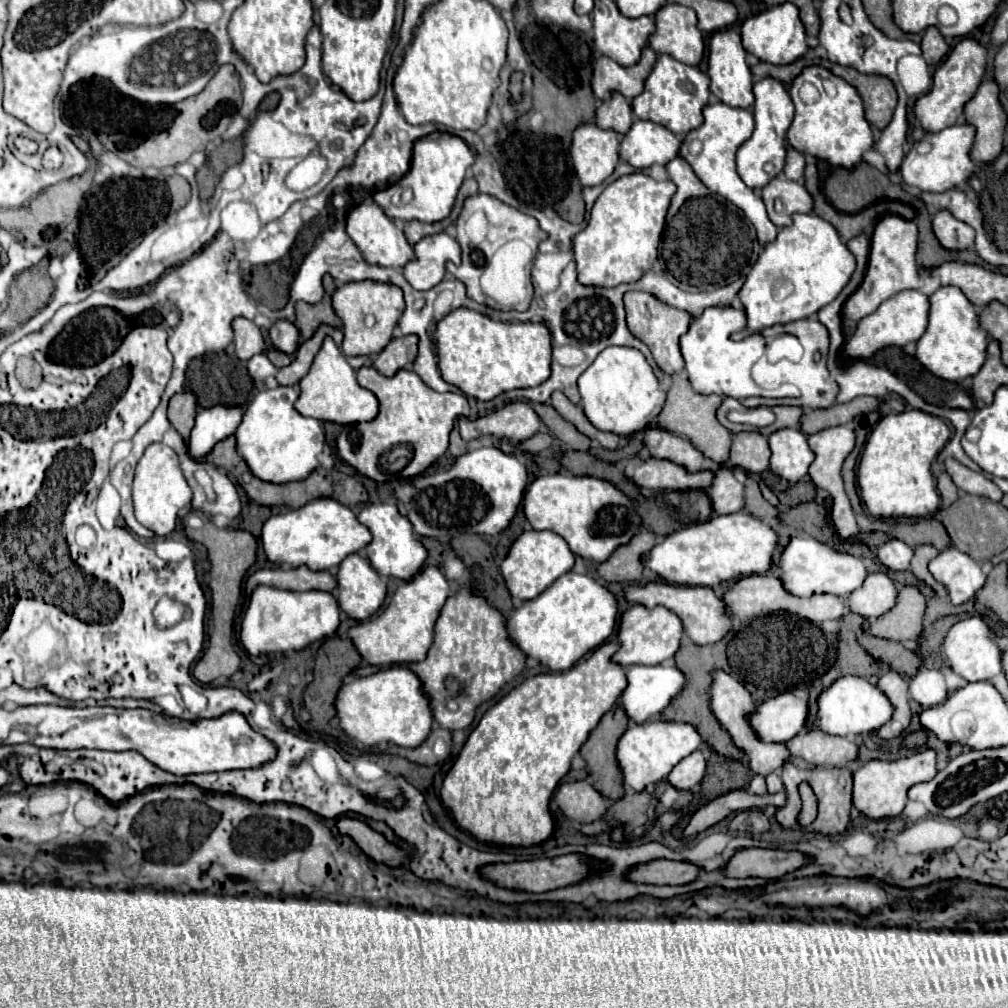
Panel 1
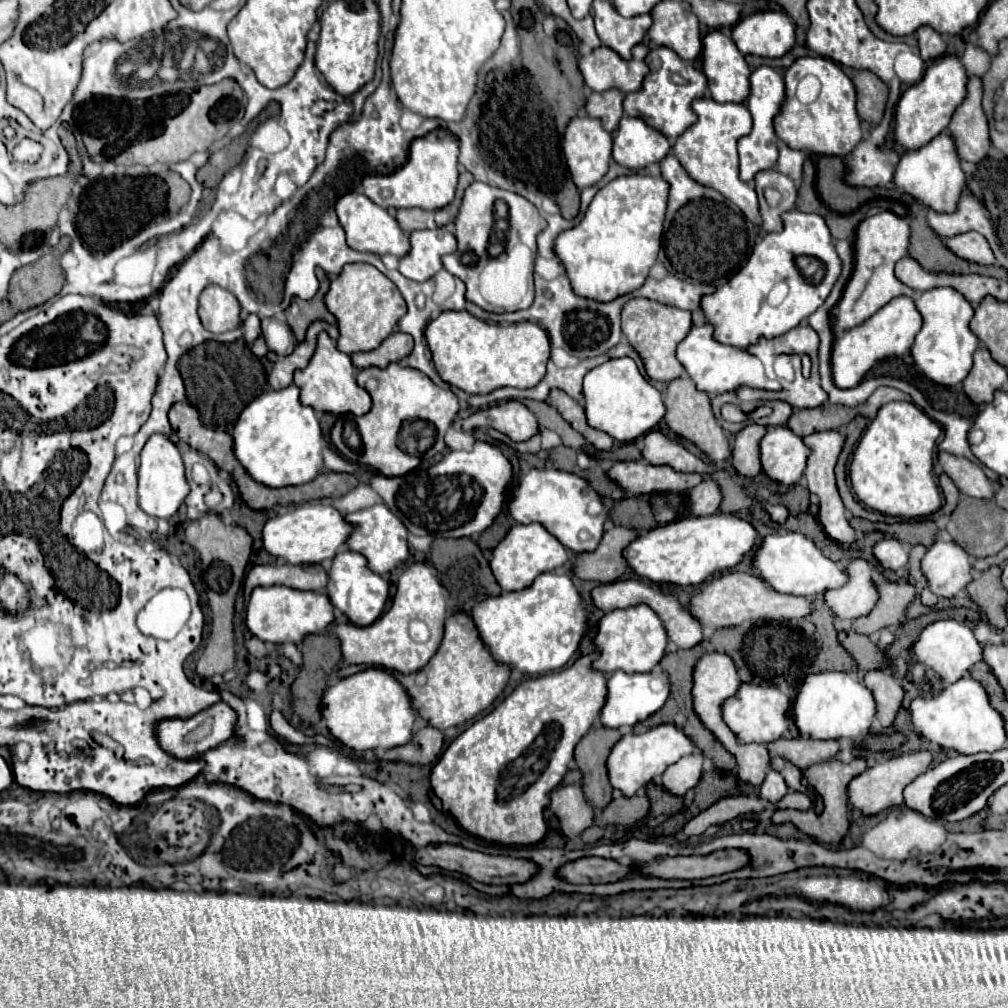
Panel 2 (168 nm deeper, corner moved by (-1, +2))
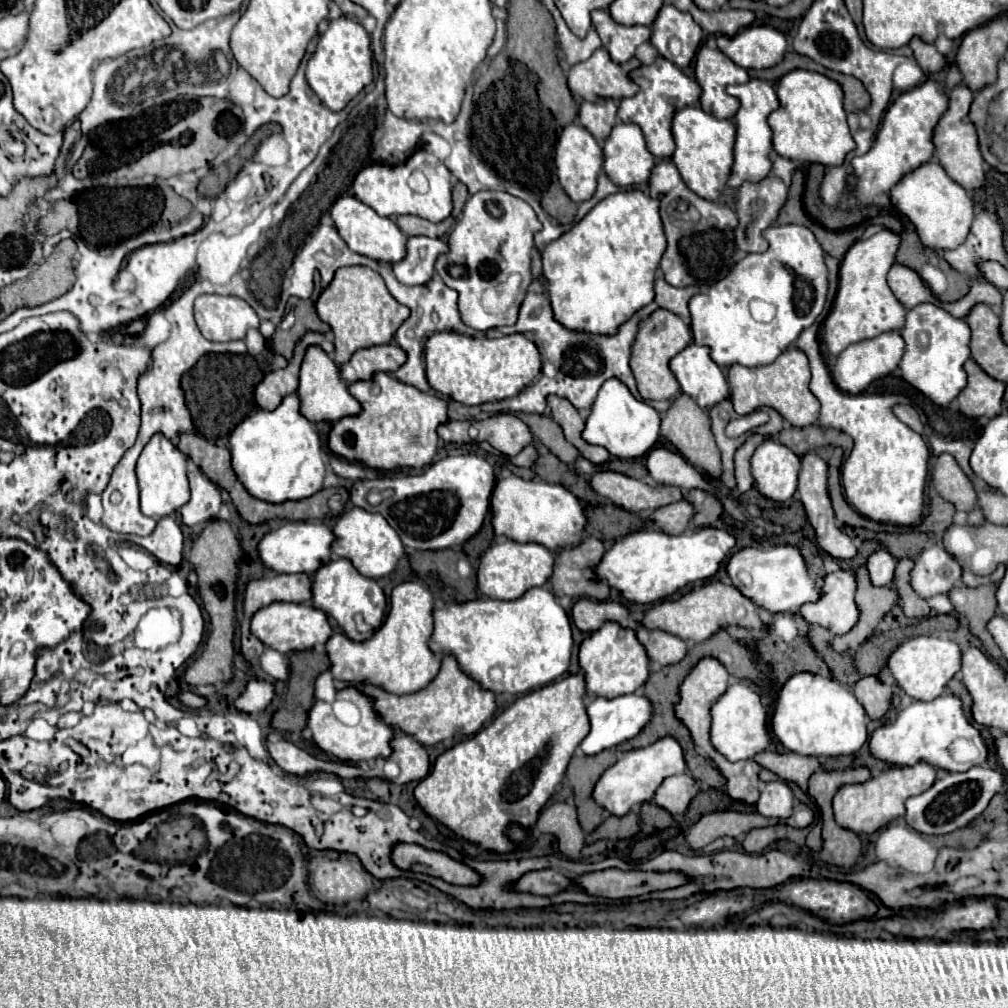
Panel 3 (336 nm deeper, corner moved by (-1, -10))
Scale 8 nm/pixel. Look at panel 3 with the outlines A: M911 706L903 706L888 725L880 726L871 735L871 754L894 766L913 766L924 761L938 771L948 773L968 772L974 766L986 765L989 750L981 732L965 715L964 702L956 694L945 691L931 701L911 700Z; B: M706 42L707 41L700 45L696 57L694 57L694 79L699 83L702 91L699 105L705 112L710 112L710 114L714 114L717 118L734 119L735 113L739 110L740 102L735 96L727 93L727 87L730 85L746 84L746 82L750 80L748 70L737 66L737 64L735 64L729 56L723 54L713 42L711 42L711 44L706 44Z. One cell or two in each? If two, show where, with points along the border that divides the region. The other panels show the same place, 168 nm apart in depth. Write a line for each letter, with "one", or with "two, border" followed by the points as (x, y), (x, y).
A: one
B: one

